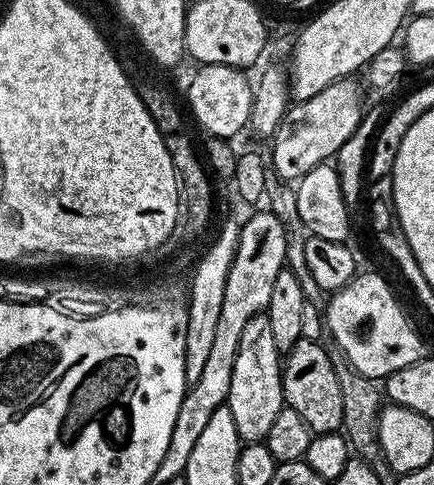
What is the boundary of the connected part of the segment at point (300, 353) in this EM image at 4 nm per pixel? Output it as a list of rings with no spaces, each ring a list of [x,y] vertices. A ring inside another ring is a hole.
[[[302,338],[283,359],[281,384],[285,394],[285,406],[295,409],[303,421],[317,435],[331,434],[342,430],[343,404],[339,379],[332,367],[328,350],[316,339]]]

